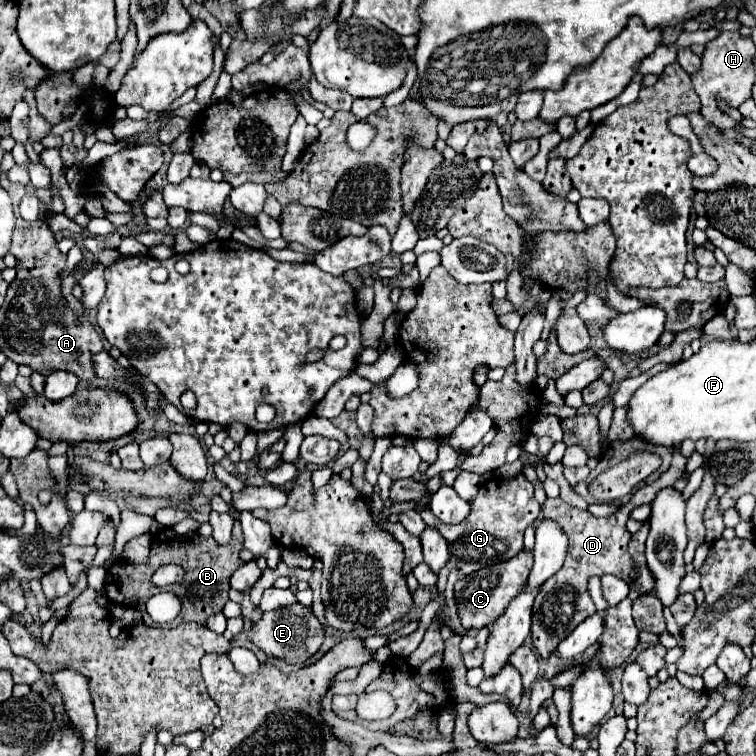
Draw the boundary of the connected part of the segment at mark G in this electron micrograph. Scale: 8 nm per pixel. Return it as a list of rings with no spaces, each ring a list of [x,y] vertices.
[[[522,473],[512,479],[504,479],[496,475],[490,481],[482,483],[476,499],[470,501],[472,511],[464,523],[460,525],[440,523],[440,519],[436,519],[430,509],[424,509],[420,515],[426,525],[436,527],[444,535],[444,539],[448,541],[450,561],[458,567],[458,571],[468,575],[478,571],[480,567],[506,561],[512,555],[520,553],[520,549],[524,547],[522,543],[524,529],[532,525],[540,515],[540,505],[532,493],[534,493],[534,485]]]

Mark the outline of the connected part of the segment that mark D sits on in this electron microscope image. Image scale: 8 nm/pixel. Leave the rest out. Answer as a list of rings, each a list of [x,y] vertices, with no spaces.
[[[674,447],[674,457],[672,457],[672,467],[654,483],[648,483],[644,487],[640,487],[634,497],[630,499],[630,503],[622,505],[618,509],[616,515],[612,517],[594,517],[588,511],[580,511],[574,509],[572,505],[564,503],[560,497],[558,499],[546,499],[546,503],[542,505],[542,517],[552,519],[556,523],[562,525],[564,533],[570,537],[570,545],[568,545],[568,557],[562,565],[562,569],[552,575],[542,587],[540,593],[534,601],[534,613],[532,613],[532,645],[536,647],[536,651],[540,653],[542,659],[548,659],[556,647],[560,645],[560,641],[564,641],[564,637],[568,637],[578,623],[582,623],[588,615],[592,615],[596,611],[586,583],[592,575],[604,575],[604,573],[612,573],[620,579],[628,579],[630,571],[632,571],[632,557],[628,553],[628,541],[630,541],[630,533],[626,531],[626,521],[630,517],[630,511],[638,505],[650,503],[656,493],[664,487],[672,487],[676,479],[680,479],[684,475],[684,467],[686,467],[686,457],[680,453],[680,447]]]

